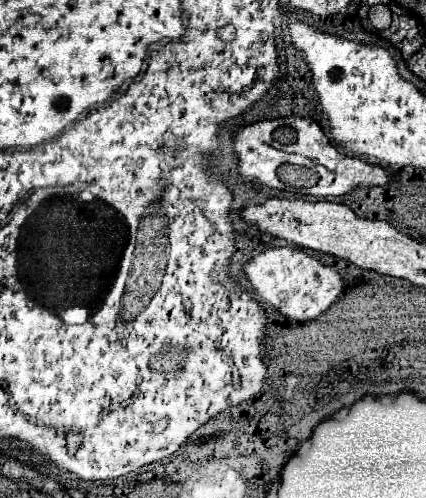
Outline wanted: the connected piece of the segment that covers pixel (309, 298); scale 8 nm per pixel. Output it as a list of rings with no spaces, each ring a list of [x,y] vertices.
[[[269,248],[255,256],[255,260],[249,260],[243,270],[261,302],[273,306],[293,320],[317,318],[337,300],[343,290],[343,276],[333,266],[321,264],[317,258],[309,256],[301,248]]]

